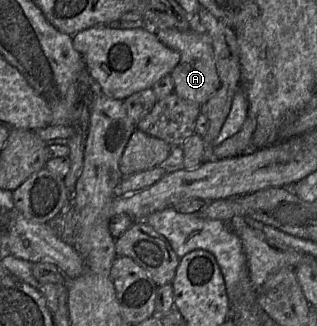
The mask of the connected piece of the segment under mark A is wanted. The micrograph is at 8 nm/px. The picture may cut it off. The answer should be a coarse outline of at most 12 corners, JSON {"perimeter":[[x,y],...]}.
{"perimeter":[[196,27],[157,29],[180,53],[174,92],[203,107],[219,86],[210,39]]}

